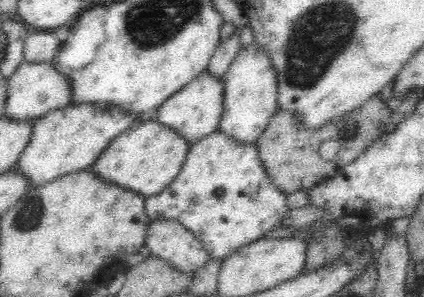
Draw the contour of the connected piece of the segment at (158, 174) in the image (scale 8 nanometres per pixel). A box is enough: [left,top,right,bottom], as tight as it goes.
[88,121,189,195]

